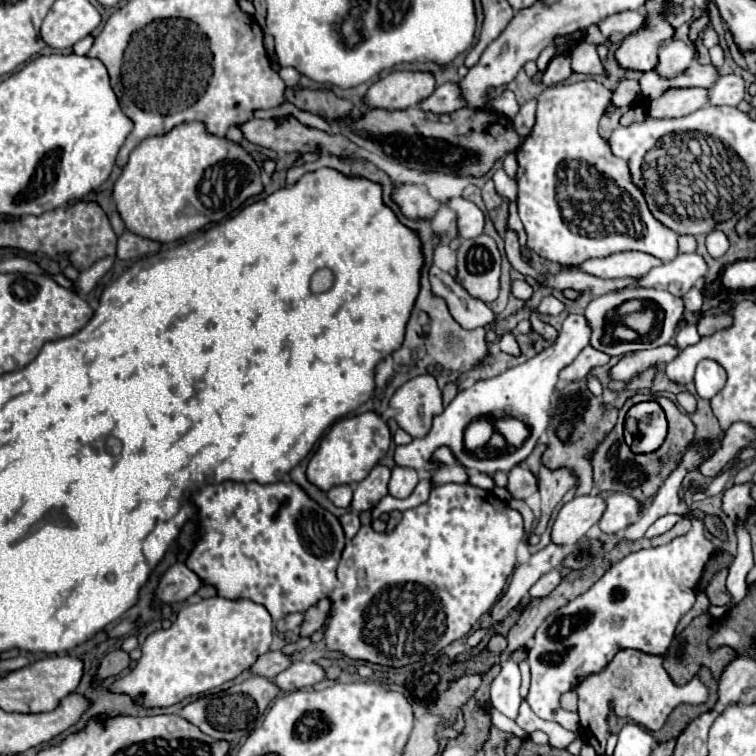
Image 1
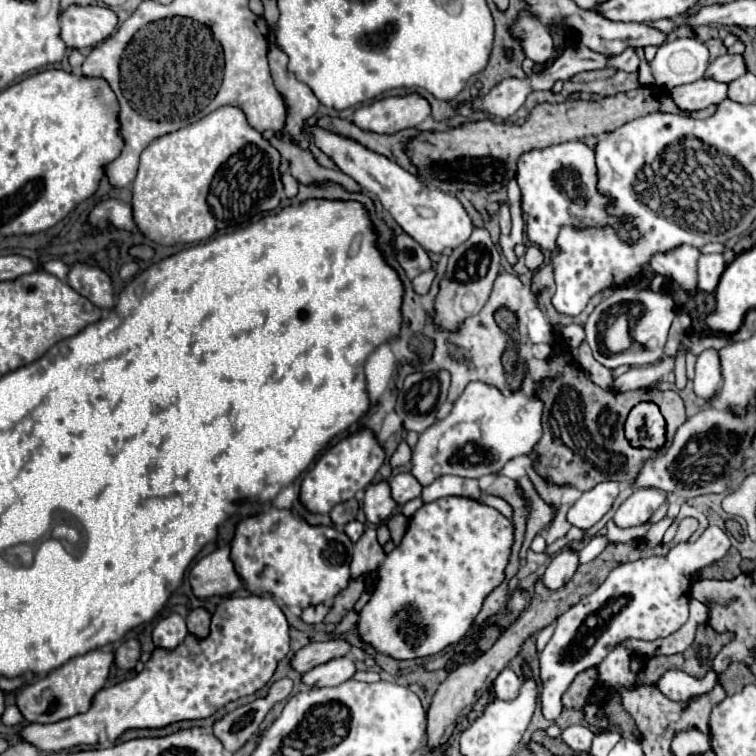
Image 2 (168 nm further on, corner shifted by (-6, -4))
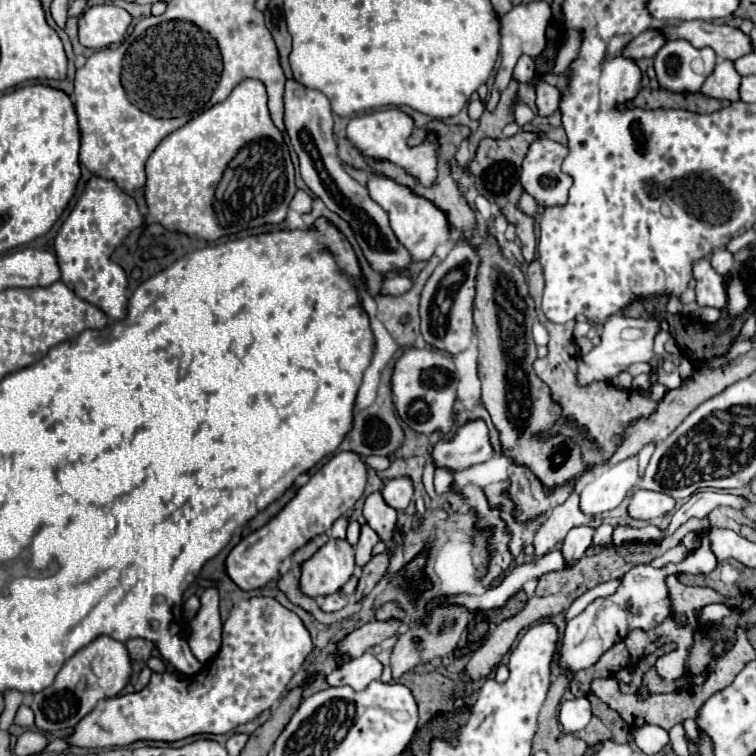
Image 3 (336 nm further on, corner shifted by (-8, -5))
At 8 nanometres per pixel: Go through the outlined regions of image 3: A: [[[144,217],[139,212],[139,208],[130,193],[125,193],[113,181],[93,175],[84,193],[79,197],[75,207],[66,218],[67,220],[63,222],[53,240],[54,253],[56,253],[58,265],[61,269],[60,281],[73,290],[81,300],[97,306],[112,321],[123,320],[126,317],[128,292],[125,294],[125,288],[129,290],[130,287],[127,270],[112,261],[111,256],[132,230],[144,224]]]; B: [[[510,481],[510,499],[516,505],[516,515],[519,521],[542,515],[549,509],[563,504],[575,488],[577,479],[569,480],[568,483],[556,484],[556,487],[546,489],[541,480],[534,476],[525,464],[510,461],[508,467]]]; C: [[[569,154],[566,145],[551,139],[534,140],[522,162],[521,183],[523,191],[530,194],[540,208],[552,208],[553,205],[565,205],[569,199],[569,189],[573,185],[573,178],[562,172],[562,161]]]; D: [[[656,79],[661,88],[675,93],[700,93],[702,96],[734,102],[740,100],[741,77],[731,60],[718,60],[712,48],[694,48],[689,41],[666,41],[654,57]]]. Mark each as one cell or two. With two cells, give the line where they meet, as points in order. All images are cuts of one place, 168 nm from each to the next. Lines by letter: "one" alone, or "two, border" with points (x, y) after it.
A: one
B: one
C: one
D: two, border (717, 59), (714, 67), (697, 90), (698, 92)

